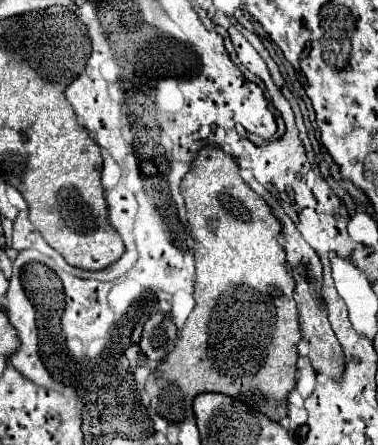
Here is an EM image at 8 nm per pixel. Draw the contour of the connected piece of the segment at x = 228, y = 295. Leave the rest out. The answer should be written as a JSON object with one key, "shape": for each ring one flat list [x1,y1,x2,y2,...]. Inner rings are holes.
{"shape":[[208,145,200,149,190,171,182,179,180,190,186,205,186,223,195,259,196,307,180,329,176,347,164,359,174,359,174,377,186,377,186,419,192,417,192,401,198,393,216,391,244,401,248,407,264,413,272,421,282,421,286,417,286,397,296,385,296,345,300,341,298,309,292,297,294,277,286,265,284,249,278,243,282,225,272,215,268,203,242,181,238,163,220,147]]}

